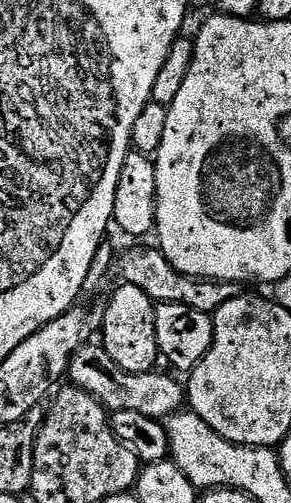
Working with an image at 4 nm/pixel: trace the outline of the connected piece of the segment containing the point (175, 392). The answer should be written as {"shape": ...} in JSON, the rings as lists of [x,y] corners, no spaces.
{"shape":[[[84,344],[66,359],[67,374],[70,385],[85,391],[95,398],[108,411],[125,410],[128,415],[140,413],[141,416],[156,420],[174,414],[184,405],[184,389],[167,374],[130,374],[128,370],[120,370],[115,362],[103,351],[102,345]]]}

